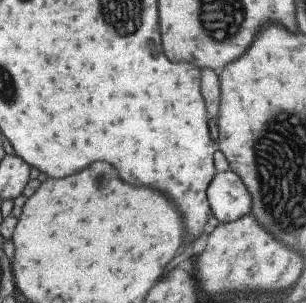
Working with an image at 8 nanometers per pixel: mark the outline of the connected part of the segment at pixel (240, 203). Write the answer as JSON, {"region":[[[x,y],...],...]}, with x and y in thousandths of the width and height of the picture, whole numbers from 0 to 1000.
{"region":[[[709,564],[673,617],[683,696],[716,736],[778,726],[814,700],[820,647],[765,568]]]}

